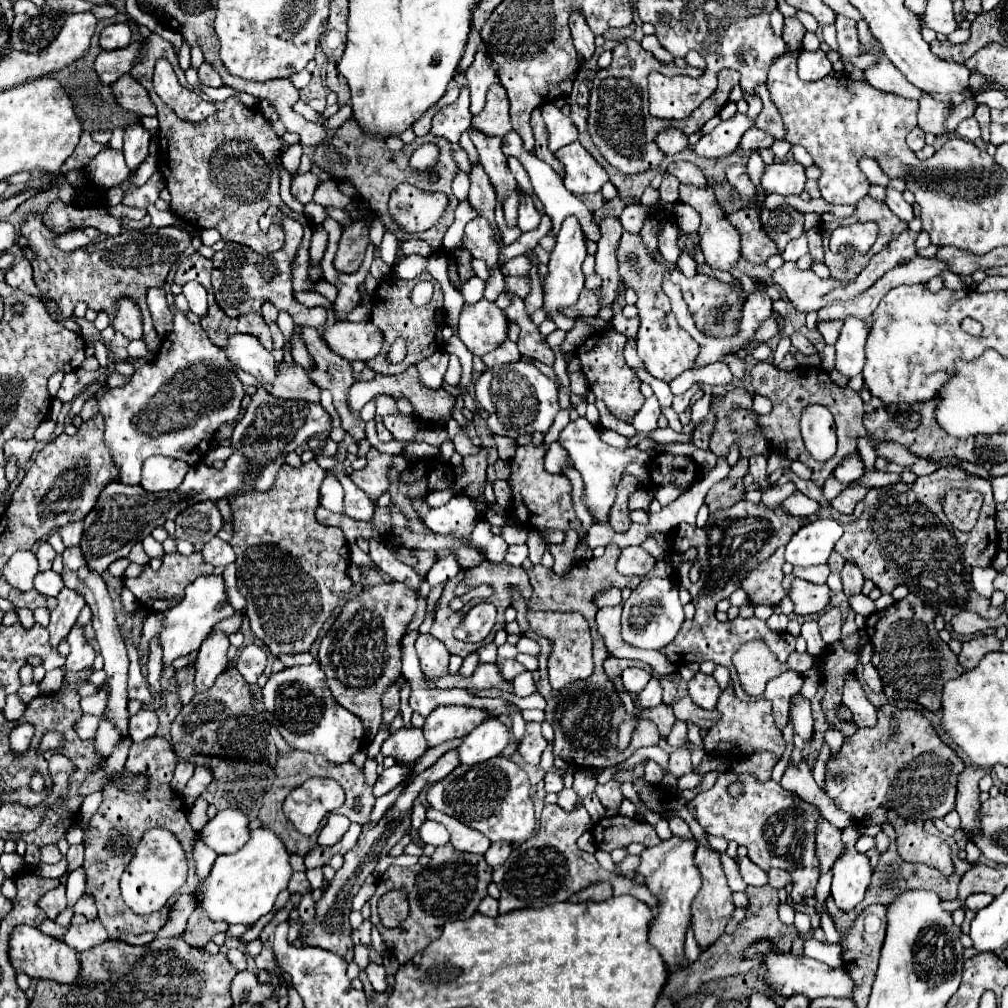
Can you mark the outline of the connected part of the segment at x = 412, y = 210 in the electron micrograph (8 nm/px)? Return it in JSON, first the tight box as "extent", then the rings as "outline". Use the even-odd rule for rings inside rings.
{"extent":[390,185,446,231],"outline":[[[398,185],[390,197],[390,213],[406,231],[426,231],[446,209],[444,193],[424,193],[414,185]]]}

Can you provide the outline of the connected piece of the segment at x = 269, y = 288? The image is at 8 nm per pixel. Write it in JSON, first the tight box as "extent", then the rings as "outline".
{"extent":[212,221,326,327],"outline":[[[292,221],[290,229],[286,229],[286,245],[276,251],[274,255],[258,255],[250,251],[248,247],[242,247],[238,243],[226,243],[222,251],[214,255],[214,271],[212,271],[212,287],[218,307],[228,317],[240,317],[252,311],[260,311],[262,305],[268,301],[278,311],[286,311],[292,315],[292,319],[298,325],[312,325],[322,327],[326,323],[326,311],[322,307],[308,309],[300,305],[292,295],[292,277],[290,277],[290,261],[294,257],[294,251],[298,249],[302,241],[302,225]]]}

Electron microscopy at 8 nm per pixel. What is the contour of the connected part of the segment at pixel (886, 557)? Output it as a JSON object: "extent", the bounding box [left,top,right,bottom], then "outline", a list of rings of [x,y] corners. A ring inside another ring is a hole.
{"extent":[818,467,1002,641],"outline":[[[948,467],[940,469],[928,477],[918,477],[916,483],[894,483],[882,489],[870,489],[866,497],[856,505],[852,515],[842,515],[832,507],[818,509],[818,517],[832,517],[844,527],[844,535],[836,543],[836,551],[854,561],[866,579],[872,579],[882,593],[892,593],[896,585],[906,585],[910,593],[926,599],[926,603],[934,605],[944,621],[950,635],[958,641],[964,641],[962,635],[956,635],[950,627],[950,617],[958,611],[974,611],[980,617],[996,619],[1002,607],[992,607],[990,599],[980,597],[970,585],[970,573],[974,567],[988,567],[998,551],[994,513],[996,503],[992,499],[990,481],[958,473],[960,469]],[[948,489],[976,489],[984,495],[984,505],[978,517],[978,523],[972,531],[962,533],[954,525],[950,525],[944,517],[940,495]]]}

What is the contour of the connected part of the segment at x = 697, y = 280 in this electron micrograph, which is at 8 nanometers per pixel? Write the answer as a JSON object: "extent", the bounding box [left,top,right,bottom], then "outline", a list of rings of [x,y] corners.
{"extent":[670,267,744,337],"outline":[[[678,267],[670,271],[670,281],[680,285],[682,295],[686,305],[690,307],[690,313],[696,321],[696,327],[706,335],[706,337],[732,337],[740,331],[740,319],[742,319],[742,307],[744,307],[744,297],[740,295],[738,287],[732,283],[718,281],[714,277],[706,275],[694,275],[694,277],[684,277]]]}

